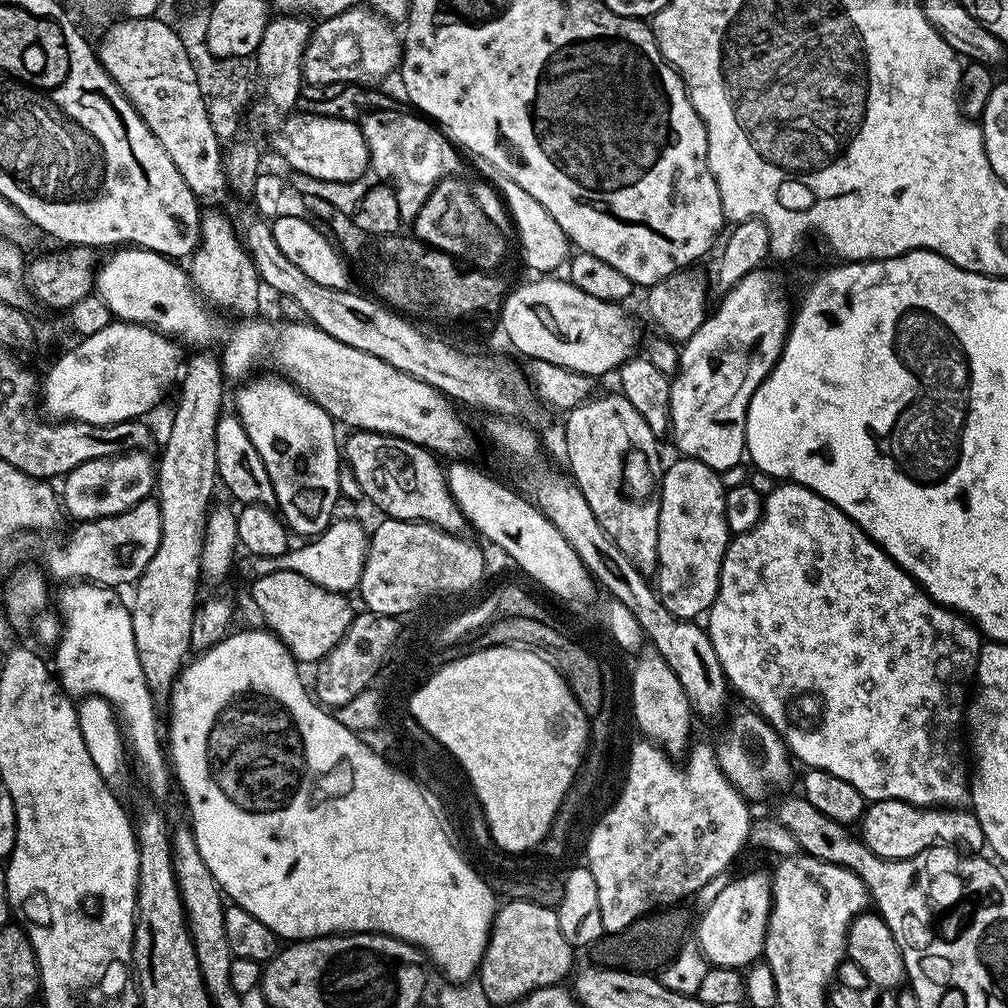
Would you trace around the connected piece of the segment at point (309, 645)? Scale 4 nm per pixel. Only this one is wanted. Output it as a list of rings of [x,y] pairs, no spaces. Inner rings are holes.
[[[289,570],[268,572],[252,584],[252,600],[268,623],[267,631],[288,647],[297,662],[321,660],[343,638],[354,615],[347,599],[345,593],[331,592]]]

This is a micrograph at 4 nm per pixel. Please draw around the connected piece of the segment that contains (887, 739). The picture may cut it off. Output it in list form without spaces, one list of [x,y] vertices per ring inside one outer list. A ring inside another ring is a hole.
[[[791,482],[781,483],[776,486],[772,493],[764,496],[764,512],[760,515],[758,521],[753,528],[745,532],[735,533],[728,541],[728,549],[722,558],[722,570],[720,571],[720,585],[718,586],[718,594],[714,598],[712,607],[706,613],[706,631],[710,642],[714,642],[714,650],[718,654],[718,662],[722,662],[722,670],[724,676],[728,679],[729,685],[733,689],[736,688],[749,700],[751,707],[763,716],[765,722],[770,725],[774,731],[784,739],[784,744],[788,748],[789,753],[797,761],[798,759],[808,768],[821,768],[830,774],[835,774],[838,778],[843,778],[846,782],[850,782],[850,786],[854,786],[854,790],[858,790],[864,795],[865,801],[875,802],[877,800],[901,800],[907,804],[915,804],[918,808],[931,808],[933,806],[960,806],[965,803],[966,797],[970,792],[970,760],[966,755],[966,744],[960,741],[960,728],[966,724],[966,701],[970,696],[970,685],[973,683],[976,674],[976,663],[980,657],[982,647],[982,636],[975,624],[962,616],[958,612],[952,611],[951,608],[945,608],[943,604],[937,604],[923,588],[917,584],[914,577],[907,572],[902,566],[898,566],[889,556],[880,556],[880,552],[876,552],[876,548],[872,548],[872,544],[868,544],[868,540],[864,540],[864,536],[860,536],[860,532],[856,532],[856,528],[852,528],[852,524],[848,524],[848,520],[844,520],[844,516],[840,516],[840,512],[836,512],[834,506],[826,498],[822,498],[817,492],[812,492],[808,488],[803,488],[801,484]],[[788,692],[820,692],[820,700],[824,700],[824,708],[791,708],[790,712],[826,712],[826,720],[824,724],[816,730],[816,732],[800,732],[800,730],[788,730],[788,734],[782,734],[779,730],[782,726],[782,706],[787,706],[789,701]]]

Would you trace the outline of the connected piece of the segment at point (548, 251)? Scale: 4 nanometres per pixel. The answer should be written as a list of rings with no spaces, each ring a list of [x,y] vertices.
[[[481,163],[480,172],[486,179],[492,180],[494,187],[500,191],[500,196],[504,199],[504,204],[508,207],[508,212],[512,215],[512,224],[516,227],[516,240],[520,243],[520,256],[524,259],[524,264],[528,268],[533,268],[536,274],[552,274],[555,268],[563,269],[566,261],[569,259],[570,241],[567,234],[550,218],[550,210],[538,202],[528,191],[522,190],[518,182],[506,178],[493,164]]]

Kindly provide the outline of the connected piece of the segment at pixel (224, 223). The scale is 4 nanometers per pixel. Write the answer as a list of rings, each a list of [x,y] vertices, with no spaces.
[[[205,211],[200,217],[200,243],[186,264],[188,277],[196,291],[213,309],[233,312],[236,318],[252,318],[260,308],[262,281],[247,250],[241,244],[237,229],[220,212]]]

